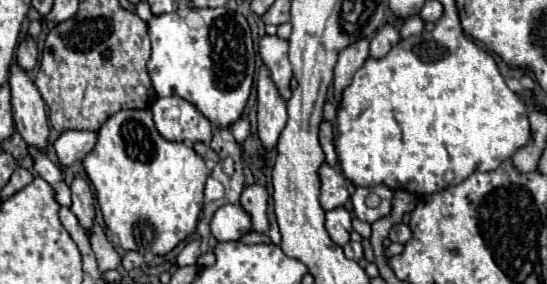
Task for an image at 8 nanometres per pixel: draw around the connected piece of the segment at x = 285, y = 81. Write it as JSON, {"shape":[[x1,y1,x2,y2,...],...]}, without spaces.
{"shape":[[263,37,261,39,261,59,271,69,273,81,279,87,279,93,283,99,289,99,289,81,293,77,289,59,287,59,287,41,279,37]]}

